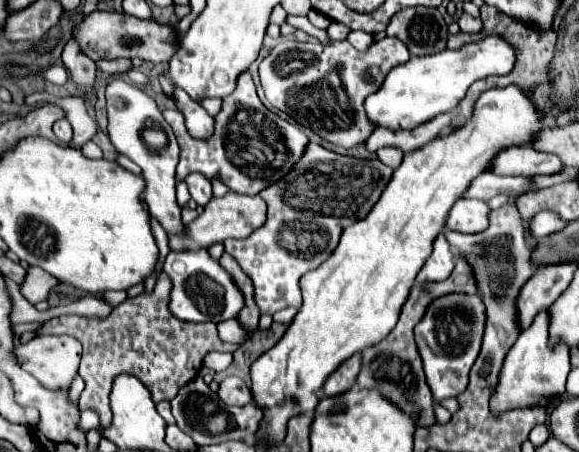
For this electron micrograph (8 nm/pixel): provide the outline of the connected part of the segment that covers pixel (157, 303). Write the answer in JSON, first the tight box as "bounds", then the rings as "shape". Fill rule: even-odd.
{"bounds":[35,273,239,425],"shape":[[[161,273],[153,293],[143,293],[131,297],[117,305],[113,313],[105,319],[61,315],[43,323],[35,335],[71,335],[83,345],[83,359],[79,375],[85,381],[85,389],[79,399],[81,411],[95,411],[101,425],[111,423],[109,391],[111,381],[119,373],[131,373],[151,391],[153,401],[173,399],[177,391],[187,385],[201,369],[203,357],[211,351],[237,351],[239,345],[225,343],[217,335],[215,323],[187,323],[175,319],[167,309],[171,283],[167,275]]]}

